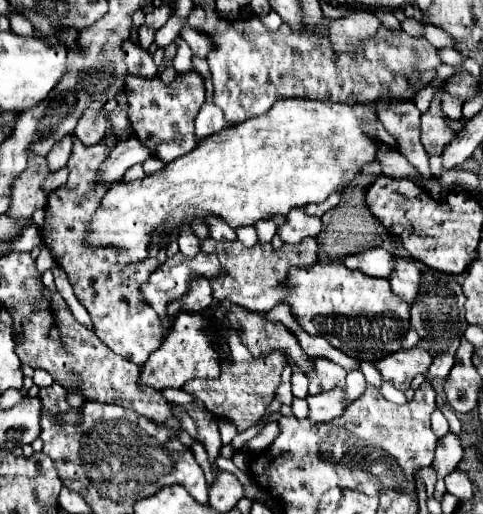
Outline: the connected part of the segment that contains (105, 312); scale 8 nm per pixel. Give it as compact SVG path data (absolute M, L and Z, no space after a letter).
M105 139L93 147L85 147L81 145L81 141L73 141L73 153L67 165L69 181L63 187L49 193L47 207L45 207L45 221L39 233L43 237L43 245L51 251L55 263L63 267L65 273L69 275L69 281L73 285L77 299L89 311L95 335L109 349L113 349L113 353L121 357L129 357L129 361L143 365L149 353L153 353L153 349L161 345L163 331L165 331L161 325L161 317L153 313L151 305L145 303L141 295L141 285L159 267L159 261L157 261L159 235L151 233L147 259L131 263L123 269L117 263L117 255L119 255L117 249L113 247L99 249L89 245L87 219L91 217L91 211L97 209L97 205L101 203L101 197L109 189L109 183L97 181L99 165L107 159L107 155L109 155L109 145Z

